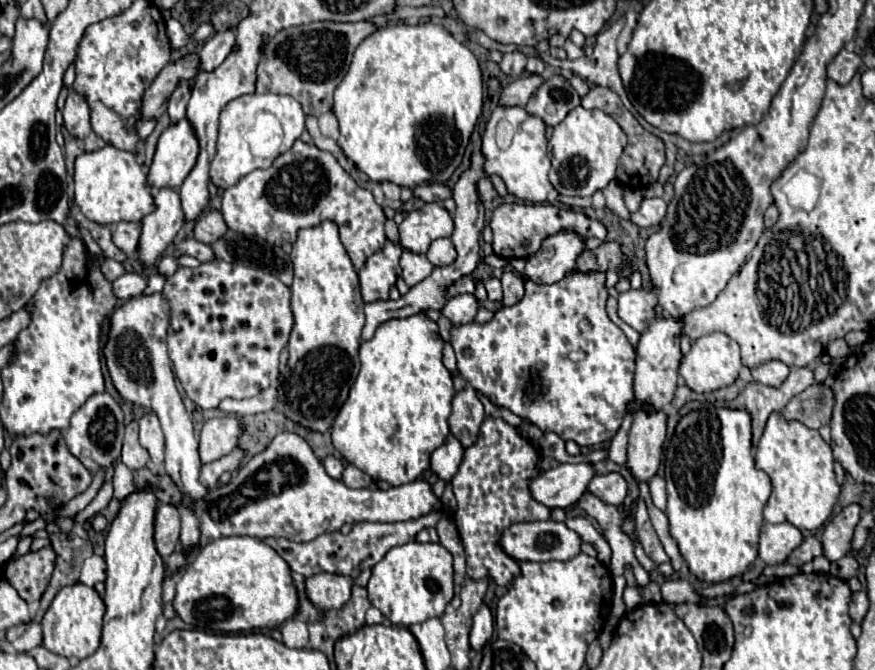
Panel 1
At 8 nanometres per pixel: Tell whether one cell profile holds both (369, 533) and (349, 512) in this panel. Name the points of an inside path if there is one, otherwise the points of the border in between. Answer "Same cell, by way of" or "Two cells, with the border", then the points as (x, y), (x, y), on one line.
Two cells, with the border (353, 525), (357, 524), (358, 522), (405, 522), (408, 520), (415, 520), (416, 518), (421, 518), (422, 516), (427, 516), (432, 512), (444, 511)

